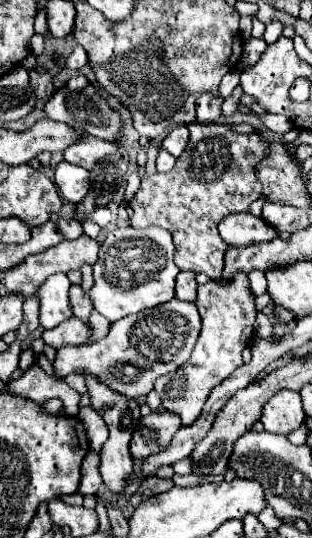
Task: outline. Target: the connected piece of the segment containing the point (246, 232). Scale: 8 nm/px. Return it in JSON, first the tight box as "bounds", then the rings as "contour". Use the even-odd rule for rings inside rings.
{"bounds":[219,213,277,247],"contour":[[[233,213],[219,223],[219,233],[227,245],[247,247],[249,243],[263,243],[277,237],[277,229],[271,229],[263,217],[251,213]]]}

